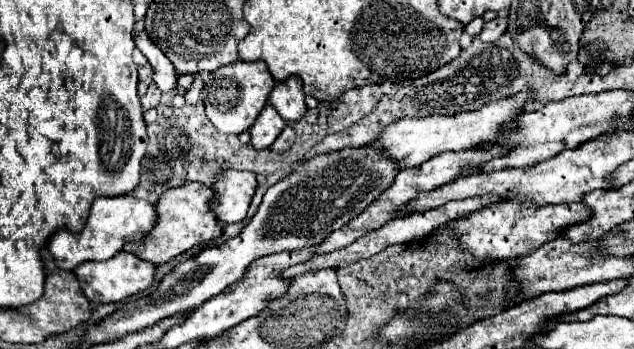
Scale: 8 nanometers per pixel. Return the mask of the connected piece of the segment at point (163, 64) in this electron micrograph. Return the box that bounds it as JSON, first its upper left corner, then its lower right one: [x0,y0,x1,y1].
[134,32,176,92]

